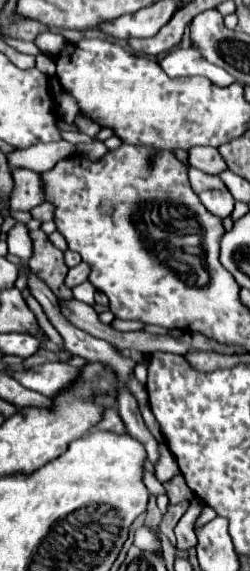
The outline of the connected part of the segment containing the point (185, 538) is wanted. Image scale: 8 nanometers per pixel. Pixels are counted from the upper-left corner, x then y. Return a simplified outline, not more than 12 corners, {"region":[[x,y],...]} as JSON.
{"region":[[198,497],[178,521],[174,532],[176,547],[196,547],[194,523],[204,507]]}

